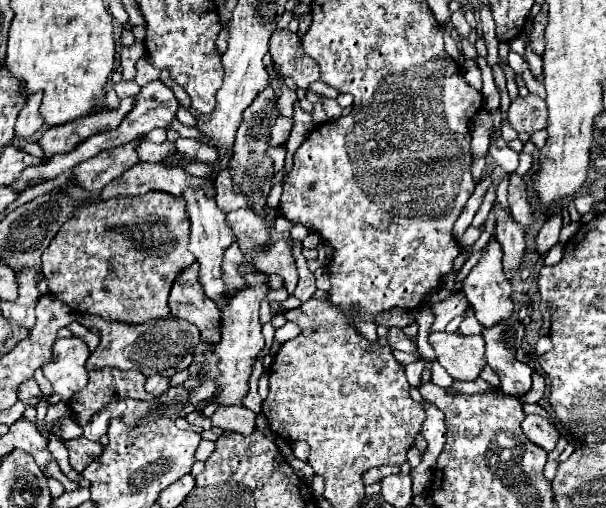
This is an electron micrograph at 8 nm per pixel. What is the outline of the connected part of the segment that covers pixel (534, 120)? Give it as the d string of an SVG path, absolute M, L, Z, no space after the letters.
M528 94L526 98L516 98L508 110L508 122L516 132L534 134L544 128L544 120L548 118L546 104L540 96Z

